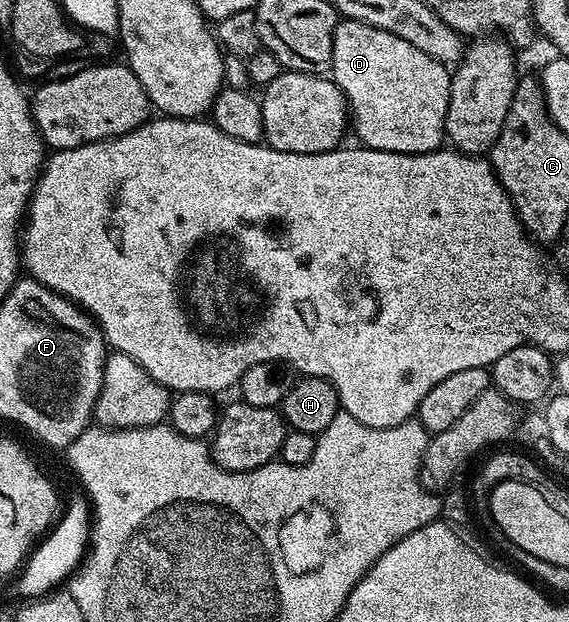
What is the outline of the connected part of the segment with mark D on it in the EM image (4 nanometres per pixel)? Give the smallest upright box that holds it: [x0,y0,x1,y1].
[329,19,452,156]

